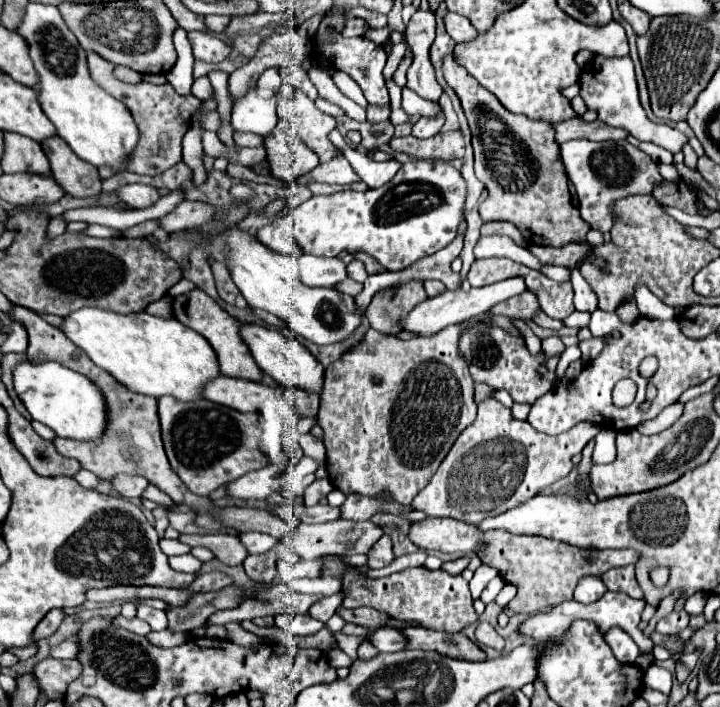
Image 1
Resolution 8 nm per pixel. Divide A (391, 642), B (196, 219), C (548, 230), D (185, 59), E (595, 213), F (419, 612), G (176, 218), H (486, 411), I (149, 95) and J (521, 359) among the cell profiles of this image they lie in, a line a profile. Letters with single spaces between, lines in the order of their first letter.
A
B G
C
D
E
F
H
I
J

